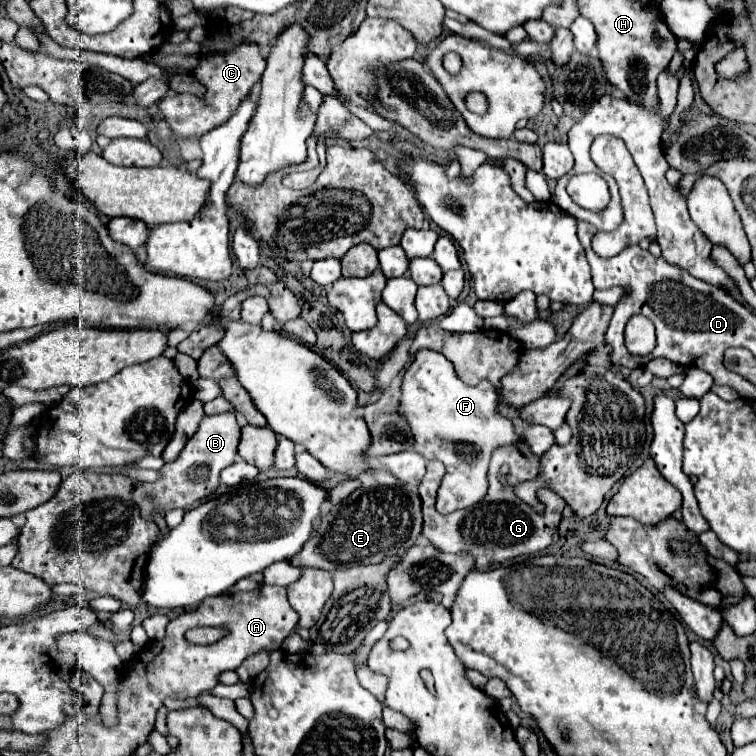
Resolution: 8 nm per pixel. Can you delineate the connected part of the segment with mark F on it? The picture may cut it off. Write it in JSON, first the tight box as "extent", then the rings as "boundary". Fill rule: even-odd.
{"extent":[400,350,518,512],"boundary":[[[422,350],[404,374],[400,410],[406,416],[412,434],[414,450],[426,460],[440,460],[446,466],[446,476],[438,490],[436,508],[454,512],[482,500],[488,492],[488,464],[496,448],[518,440],[514,424],[498,410],[496,392],[490,382],[478,386],[464,384],[450,360],[434,350]]]}

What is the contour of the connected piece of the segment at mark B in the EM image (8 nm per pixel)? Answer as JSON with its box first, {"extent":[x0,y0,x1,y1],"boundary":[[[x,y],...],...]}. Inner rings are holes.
{"extent":[132,412,240,520],"boundary":[[[222,412],[214,416],[204,416],[200,428],[184,446],[178,460],[166,464],[160,472],[162,478],[158,482],[140,483],[132,491],[132,499],[140,508],[142,516],[152,520],[152,510],[162,508],[164,512],[172,508],[190,508],[198,504],[202,498],[210,496],[218,488],[222,468],[230,466],[238,458],[238,442],[240,442],[240,424],[236,420],[236,412]]]}

